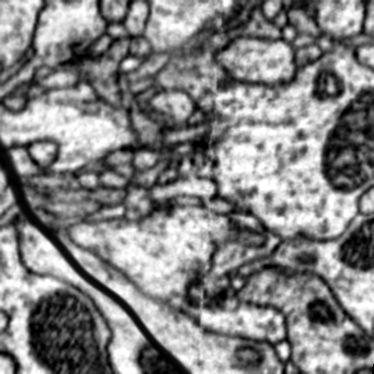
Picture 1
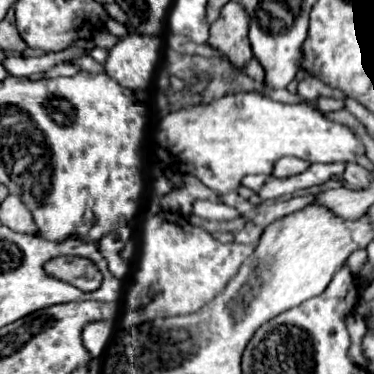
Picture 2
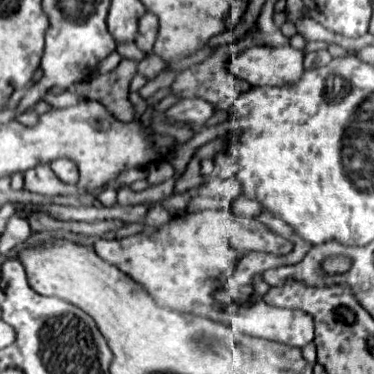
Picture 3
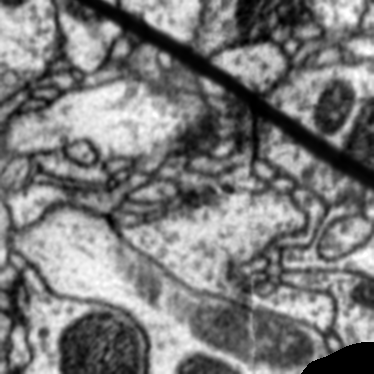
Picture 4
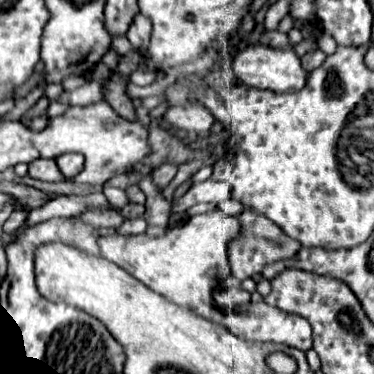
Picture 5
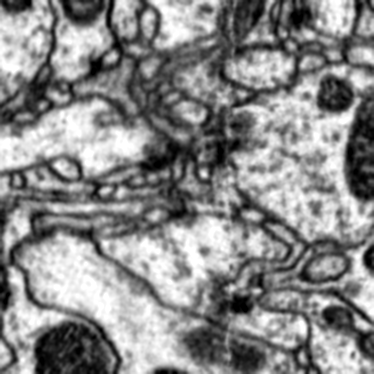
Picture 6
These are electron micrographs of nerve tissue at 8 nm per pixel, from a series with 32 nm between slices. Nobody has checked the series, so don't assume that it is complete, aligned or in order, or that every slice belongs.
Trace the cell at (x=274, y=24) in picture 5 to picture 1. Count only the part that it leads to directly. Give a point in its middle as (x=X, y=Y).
(x=271, y=8)

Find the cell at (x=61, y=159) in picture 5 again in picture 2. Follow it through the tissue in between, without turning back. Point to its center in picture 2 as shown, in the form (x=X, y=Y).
(x=287, y=166)

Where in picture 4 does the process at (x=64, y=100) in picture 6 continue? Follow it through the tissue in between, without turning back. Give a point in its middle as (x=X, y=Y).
(x=63, y=80)

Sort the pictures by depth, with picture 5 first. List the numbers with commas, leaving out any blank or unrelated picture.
5, 1, 3, 6, 4, 2

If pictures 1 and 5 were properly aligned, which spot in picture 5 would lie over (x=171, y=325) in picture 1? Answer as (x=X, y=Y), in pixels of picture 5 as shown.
(x=202, y=334)

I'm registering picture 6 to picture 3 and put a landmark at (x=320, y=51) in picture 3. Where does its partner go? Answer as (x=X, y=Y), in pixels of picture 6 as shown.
(x=313, y=53)

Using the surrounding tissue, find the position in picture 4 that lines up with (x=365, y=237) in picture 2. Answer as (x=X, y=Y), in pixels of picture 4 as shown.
(x=9, y=243)

